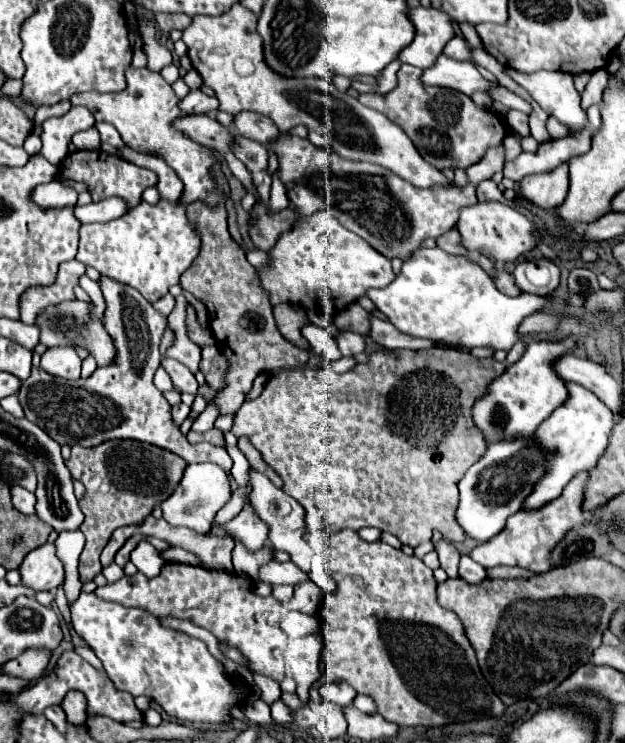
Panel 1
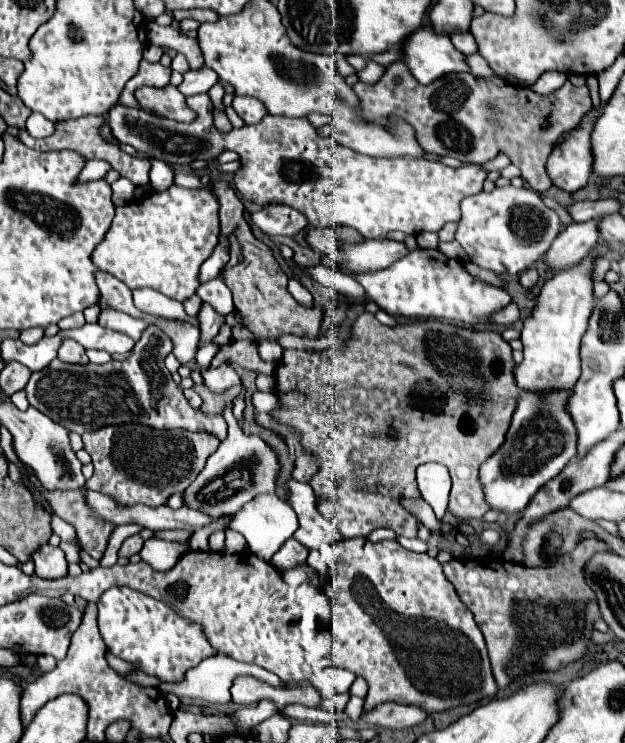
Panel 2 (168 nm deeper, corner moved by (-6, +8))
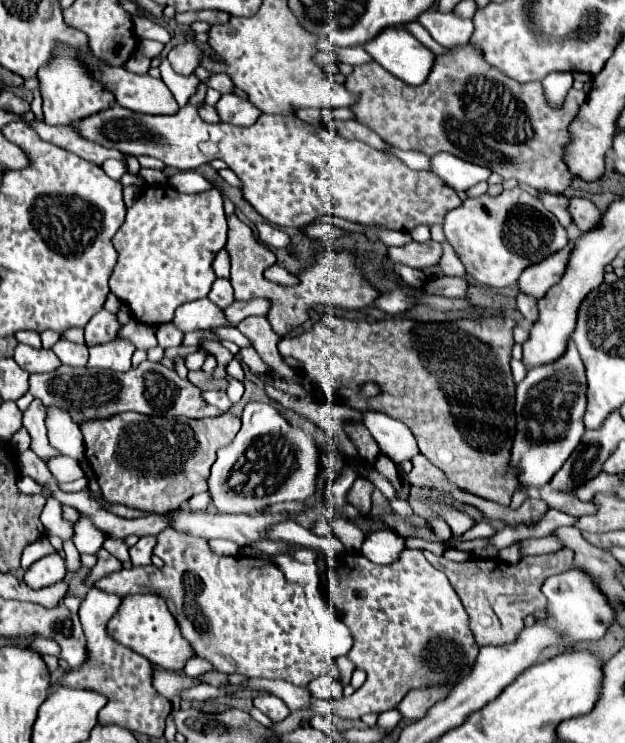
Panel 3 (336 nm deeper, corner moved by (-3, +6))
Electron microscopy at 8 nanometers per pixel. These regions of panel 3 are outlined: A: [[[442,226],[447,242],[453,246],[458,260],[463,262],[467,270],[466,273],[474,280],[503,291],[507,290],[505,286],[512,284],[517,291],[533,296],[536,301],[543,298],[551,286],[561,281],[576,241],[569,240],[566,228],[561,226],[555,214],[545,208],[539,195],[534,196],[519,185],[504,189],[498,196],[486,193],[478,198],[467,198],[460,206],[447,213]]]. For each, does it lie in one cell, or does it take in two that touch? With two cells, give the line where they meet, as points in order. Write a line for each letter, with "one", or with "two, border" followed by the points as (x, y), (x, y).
A: two, border (569, 240), (561, 249), (532, 263), (518, 277), (515, 282), (516, 285)

